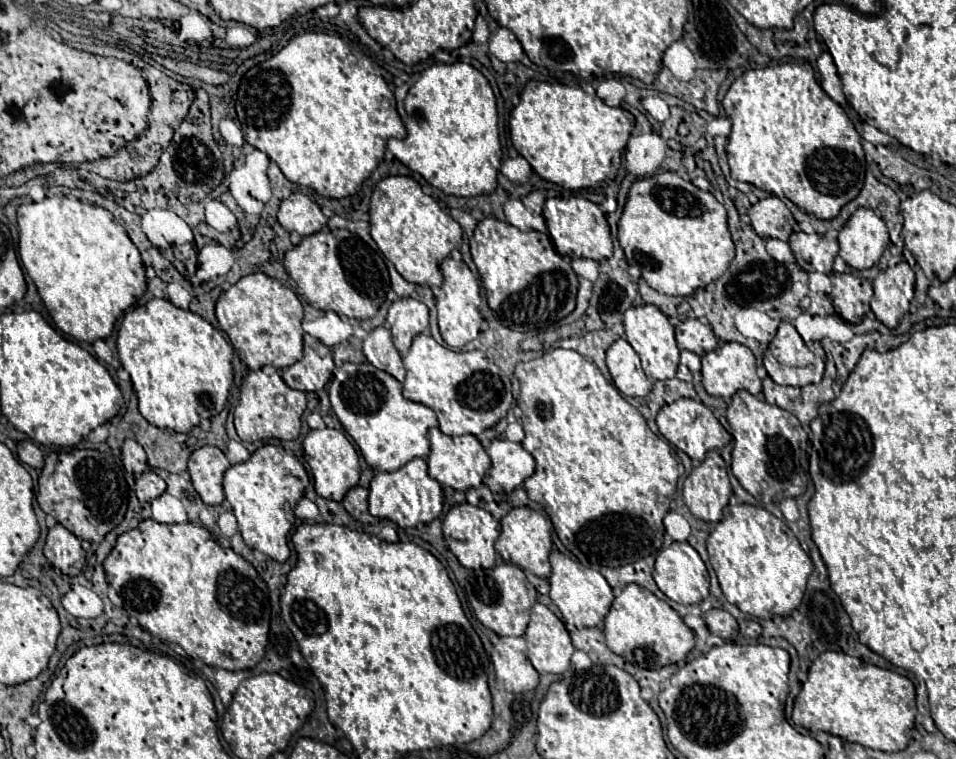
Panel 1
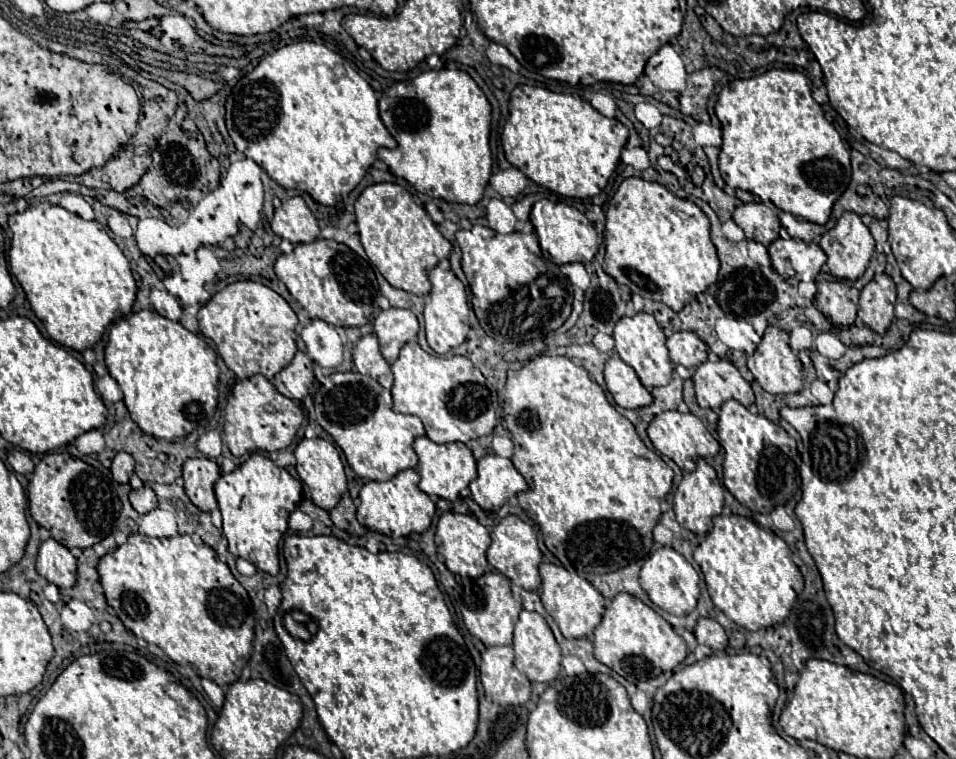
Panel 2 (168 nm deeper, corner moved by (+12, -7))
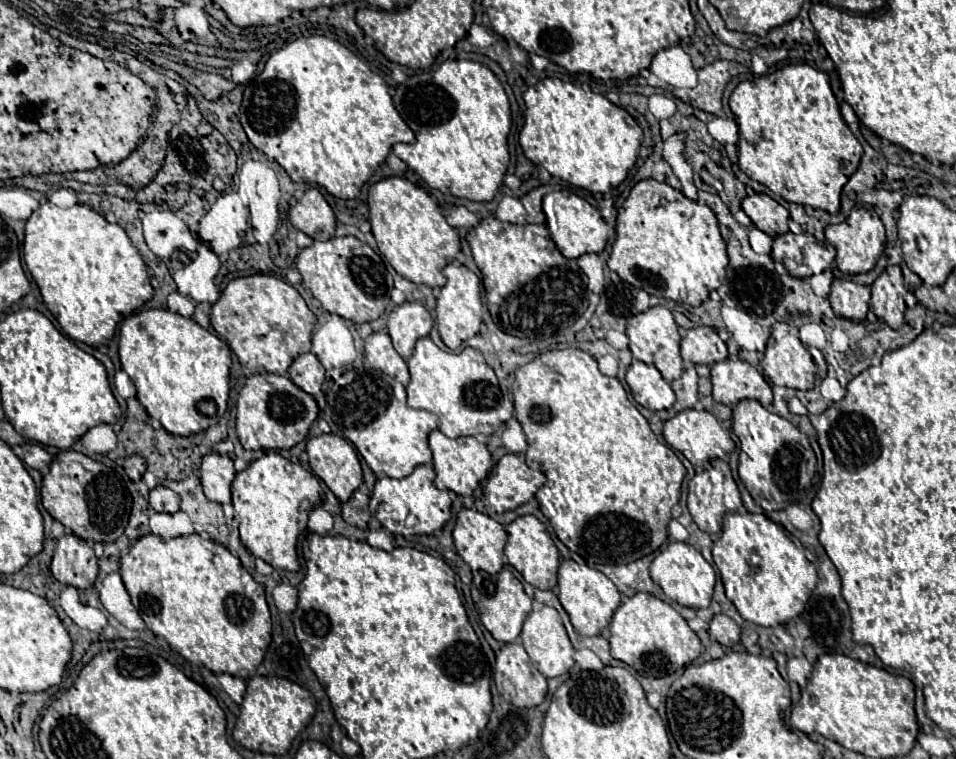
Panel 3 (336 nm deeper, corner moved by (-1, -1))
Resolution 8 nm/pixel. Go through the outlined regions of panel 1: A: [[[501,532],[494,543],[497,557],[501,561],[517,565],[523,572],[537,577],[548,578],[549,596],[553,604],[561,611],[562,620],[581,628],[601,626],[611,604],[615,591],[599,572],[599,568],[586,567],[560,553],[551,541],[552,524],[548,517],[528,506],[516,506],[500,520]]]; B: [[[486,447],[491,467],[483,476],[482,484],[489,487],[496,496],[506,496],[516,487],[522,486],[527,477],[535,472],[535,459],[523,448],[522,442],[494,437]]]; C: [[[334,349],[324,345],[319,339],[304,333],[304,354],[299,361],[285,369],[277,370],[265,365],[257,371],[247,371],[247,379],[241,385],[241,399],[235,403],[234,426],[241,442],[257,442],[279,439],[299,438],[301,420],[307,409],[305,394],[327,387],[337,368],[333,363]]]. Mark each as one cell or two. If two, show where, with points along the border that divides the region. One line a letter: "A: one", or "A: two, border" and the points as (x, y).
A: two, border (553, 547), (547, 557), (551, 568), (549, 577)
B: one
C: two, border (280, 370), (281, 378), (289, 386), (305, 393)

